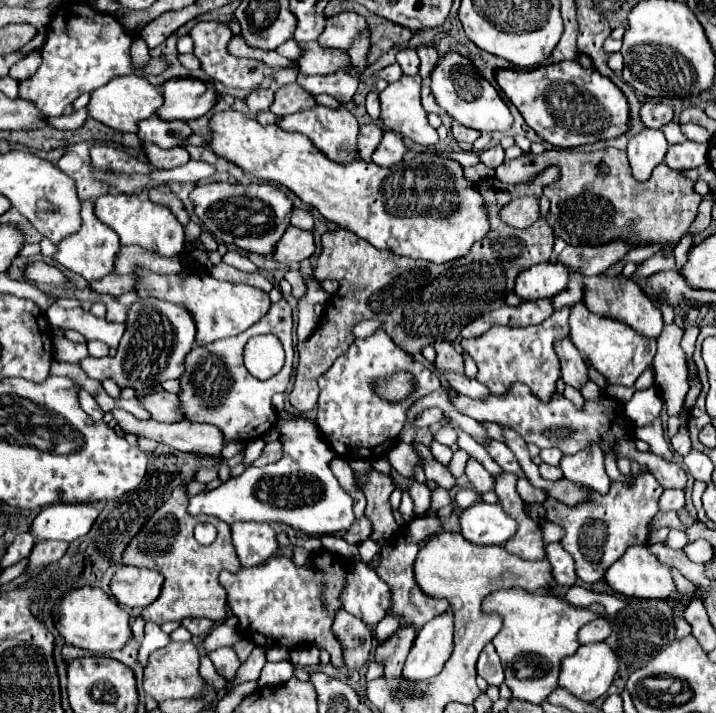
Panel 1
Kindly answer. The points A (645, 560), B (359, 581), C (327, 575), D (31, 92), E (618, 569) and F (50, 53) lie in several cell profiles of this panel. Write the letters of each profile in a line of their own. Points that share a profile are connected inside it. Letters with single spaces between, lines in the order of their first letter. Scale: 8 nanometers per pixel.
A E
B
C
D F

